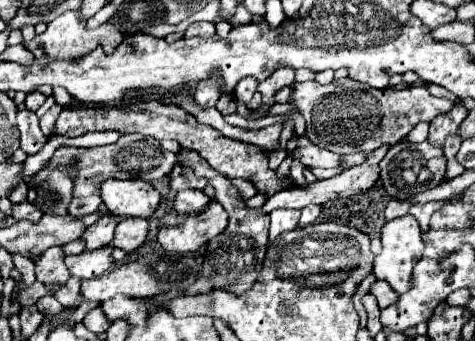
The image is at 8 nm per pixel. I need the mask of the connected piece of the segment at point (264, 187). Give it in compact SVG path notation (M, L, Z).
M146 99L141 103L131 104L124 107L73 107L73 109L63 109L57 123L55 123L55 135L65 135L65 137L79 137L87 131L107 131L115 129L123 135L127 133L141 133L147 137L153 137L160 141L172 139L181 143L185 149L197 151L215 171L229 179L247 179L251 181L257 191L265 197L271 197L277 191L283 191L285 187L293 187L295 181L291 177L279 177L277 171L271 171L267 165L267 159L261 157L261 149L243 141L227 139L221 137L221 133L209 125L197 123L193 115L183 111L177 105L163 105L155 100Z

